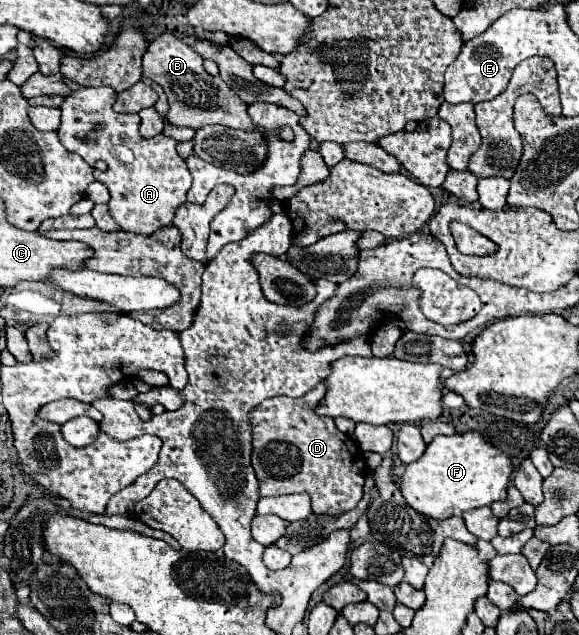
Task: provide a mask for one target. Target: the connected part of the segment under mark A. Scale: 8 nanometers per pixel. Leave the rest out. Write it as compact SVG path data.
M83 87L73 91L61 103L59 139L71 153L83 157L95 171L95 181L103 183L111 199L107 203L113 221L129 233L153 235L165 225L173 225L175 209L187 201L191 173L185 161L177 155L177 141L165 135L145 139L139 135L137 114L113 111L115 89Z

